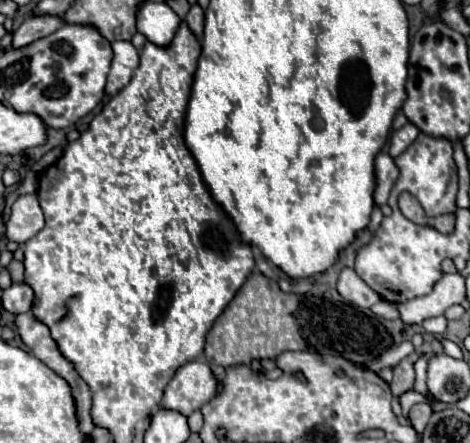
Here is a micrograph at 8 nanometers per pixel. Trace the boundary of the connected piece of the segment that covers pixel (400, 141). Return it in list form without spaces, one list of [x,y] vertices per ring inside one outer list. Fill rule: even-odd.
[[[406,124],[404,128],[394,130],[394,132],[392,132],[392,138],[390,138],[390,154],[392,154],[394,158],[400,156],[400,154],[416,140],[418,134],[420,134],[420,132],[418,132],[418,128],[416,128],[414,124]]]

